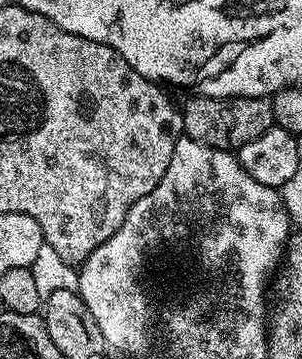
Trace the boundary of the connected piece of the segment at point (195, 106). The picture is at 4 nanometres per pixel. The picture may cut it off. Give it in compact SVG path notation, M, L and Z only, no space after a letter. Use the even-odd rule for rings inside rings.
M194 95L186 98L184 107L180 108L181 129L186 139L199 141L199 145L214 147L220 151L238 151L247 141L255 141L267 129L275 126L273 122L273 101L272 98L260 95L259 97L207 97L206 95Z

